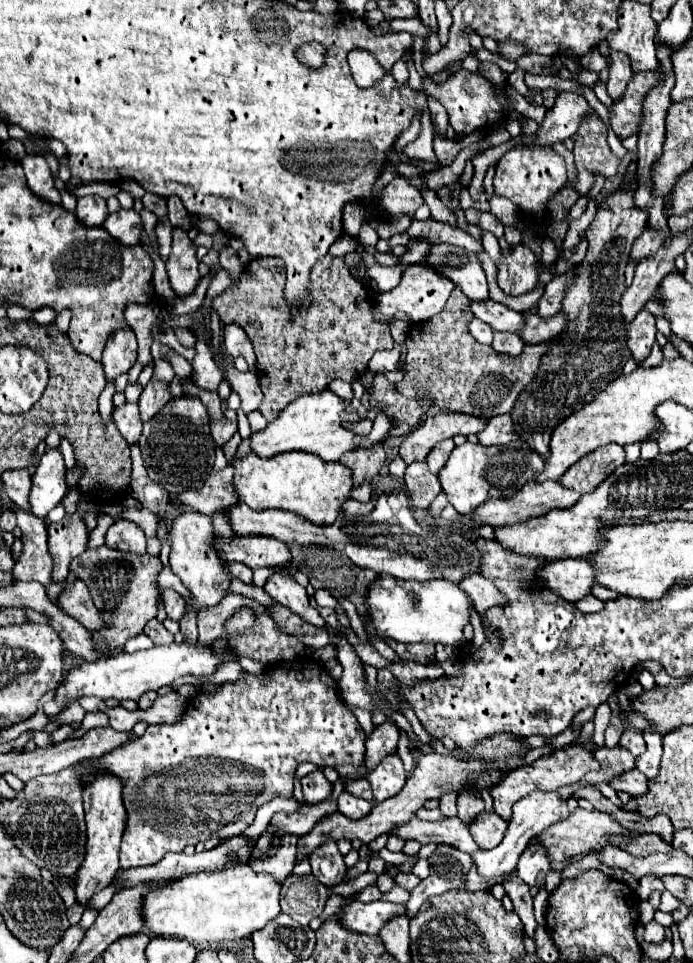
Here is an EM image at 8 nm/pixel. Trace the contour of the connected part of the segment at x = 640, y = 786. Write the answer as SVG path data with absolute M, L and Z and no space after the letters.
M634 768L634 772L624 772L622 776L618 776L618 780L610 780L610 786L616 792L622 790L622 792L628 792L630 796L640 796L648 788L646 782L648 782L648 778Z

